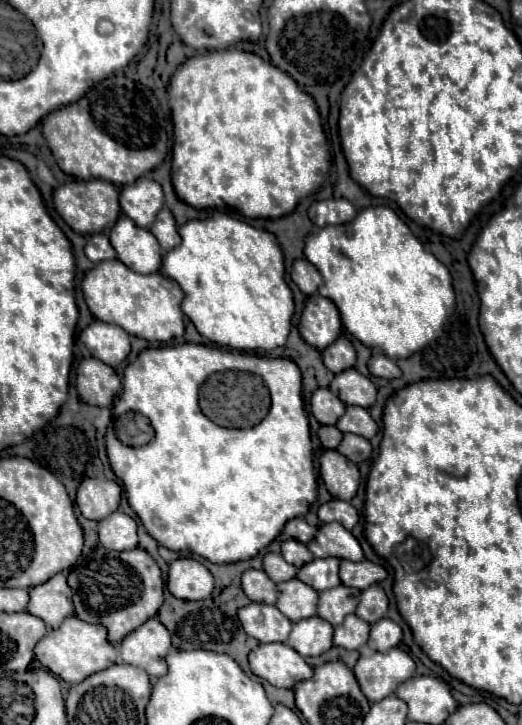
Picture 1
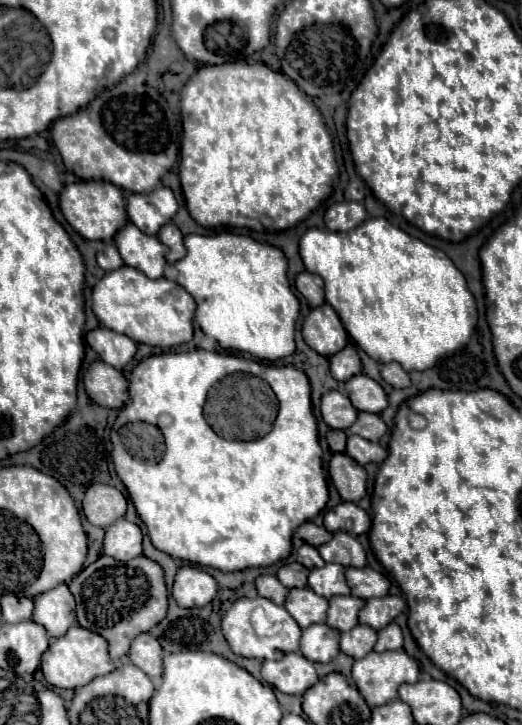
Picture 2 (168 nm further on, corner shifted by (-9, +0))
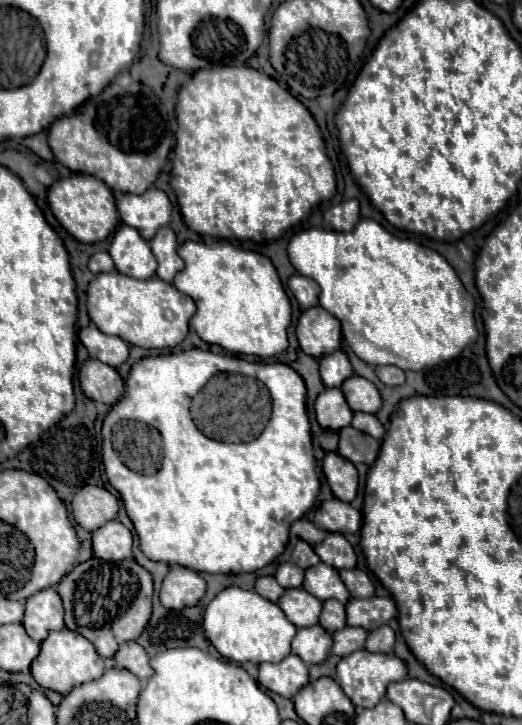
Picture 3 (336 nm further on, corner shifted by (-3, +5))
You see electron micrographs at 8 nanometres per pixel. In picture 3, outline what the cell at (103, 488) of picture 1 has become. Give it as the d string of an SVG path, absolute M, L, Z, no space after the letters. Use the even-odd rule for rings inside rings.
M84 486L72 498L72 514L86 530L96 530L118 514L118 498L102 486Z

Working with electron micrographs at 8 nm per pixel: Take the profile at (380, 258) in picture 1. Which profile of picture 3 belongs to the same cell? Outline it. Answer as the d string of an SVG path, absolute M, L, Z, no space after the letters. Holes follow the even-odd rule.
M362 218L350 232L308 228L292 236L288 258L298 274L318 282L320 306L342 322L342 334L350 348L368 364L392 364L402 370L432 368L456 358L478 336L474 326L474 298L462 286L446 258L414 240L396 238L374 220Z

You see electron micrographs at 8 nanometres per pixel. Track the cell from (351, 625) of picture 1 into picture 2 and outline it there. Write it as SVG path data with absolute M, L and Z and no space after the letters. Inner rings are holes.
M356 625L354 629L342 633L340 651L352 659L362 659L366 657L366 653L374 649L374 643L376 643L376 631L366 625Z

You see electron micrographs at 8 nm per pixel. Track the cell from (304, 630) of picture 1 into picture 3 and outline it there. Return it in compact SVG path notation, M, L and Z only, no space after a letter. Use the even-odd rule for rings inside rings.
M320 624L310 628L300 628L292 640L292 652L298 654L306 664L320 664L330 654L332 634L320 628Z

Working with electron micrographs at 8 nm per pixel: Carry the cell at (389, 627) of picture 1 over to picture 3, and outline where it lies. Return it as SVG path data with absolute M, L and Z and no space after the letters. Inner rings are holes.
M388 624L376 628L368 634L368 640L366 640L366 650L368 652L386 652L386 654L390 654L392 648L394 648L394 630Z

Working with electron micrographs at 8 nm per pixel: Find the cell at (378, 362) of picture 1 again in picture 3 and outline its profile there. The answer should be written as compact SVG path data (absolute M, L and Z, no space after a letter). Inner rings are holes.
M376 366L376 376L388 386L404 384L404 372L396 366Z

